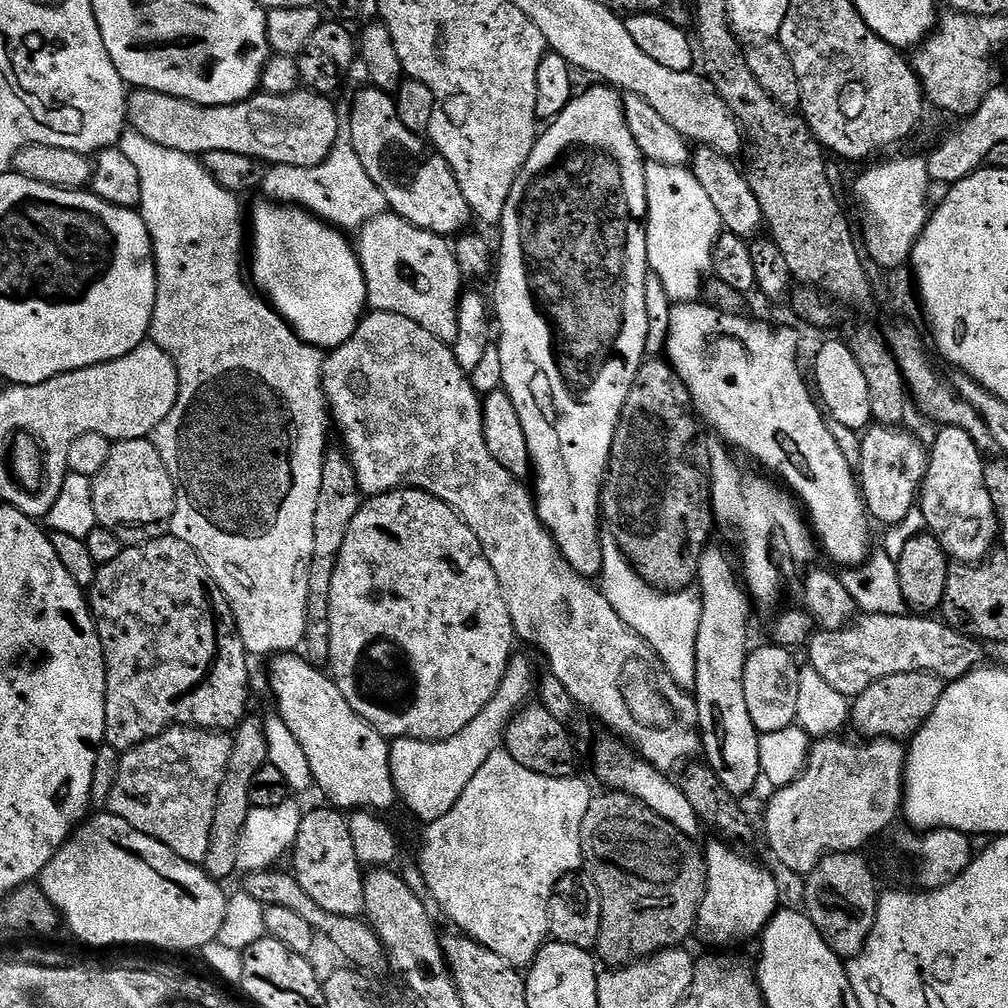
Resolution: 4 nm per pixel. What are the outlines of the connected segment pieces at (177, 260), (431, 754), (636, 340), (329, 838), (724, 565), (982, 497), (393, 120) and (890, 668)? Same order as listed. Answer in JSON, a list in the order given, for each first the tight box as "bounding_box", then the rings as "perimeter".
[{"bounding_box":[118,131,330,658],"perimeter":[[[125,131],[118,147],[126,158],[130,158],[130,162],[134,162],[134,166],[138,166],[138,179],[142,181],[138,211],[146,222],[152,238],[152,252],[156,256],[156,301],[150,340],[163,352],[170,354],[180,379],[180,393],[178,402],[174,402],[174,410],[170,410],[170,414],[150,437],[158,454],[162,454],[162,462],[166,462],[176,487],[176,513],[172,519],[171,535],[177,536],[196,551],[198,558],[202,558],[210,570],[216,585],[223,590],[247,652],[253,657],[265,658],[282,652],[296,652],[303,645],[306,634],[308,567],[314,554],[314,506],[318,506],[318,490],[322,490],[322,462],[326,451],[324,439],[328,436],[328,428],[330,432],[330,409],[322,386],[325,353],[298,339],[292,327],[267,300],[257,295],[253,285],[246,279],[246,212],[240,209],[241,197],[223,188],[197,157],[182,154],[178,150],[166,150],[166,146],[158,146],[158,142],[142,138],[142,134]]]},{"bounding_box":[388,654,533,825],"perimeter":[[[520,654],[513,655],[508,662],[508,672],[502,678],[494,698],[484,707],[482,714],[478,714],[478,718],[474,718],[474,722],[470,722],[470,726],[466,726],[448,740],[392,740],[388,753],[390,754],[392,781],[396,787],[399,803],[401,805],[404,803],[418,819],[424,820],[425,825],[433,824],[438,818],[450,814],[450,810],[458,802],[458,798],[462,798],[462,794],[474,778],[474,774],[478,774],[478,770],[482,770],[482,762],[486,762],[486,758],[490,758],[490,754],[494,754],[503,745],[504,732],[508,729],[508,724],[513,716],[529,703],[528,695],[531,692],[533,695],[532,664]]]},{"bounding_box":[490,87,650,578],"perimeter":[[[596,87],[600,88],[592,88],[589,92],[582,93],[580,97],[577,95],[569,101],[568,105],[561,110],[559,116],[552,120],[547,127],[545,127],[548,129],[546,129],[545,132],[543,129],[543,131],[537,135],[536,145],[532,147],[532,153],[528,155],[528,161],[520,167],[520,173],[516,175],[516,181],[510,190],[508,201],[502,210],[502,218],[500,219],[500,223],[498,225],[498,231],[500,231],[500,248],[498,244],[498,267],[494,272],[494,277],[496,276],[496,293],[493,294],[492,300],[490,296],[490,304],[494,309],[495,323],[496,320],[500,323],[500,345],[498,345],[498,351],[500,353],[500,378],[502,381],[502,388],[503,391],[508,393],[509,398],[512,399],[514,410],[518,410],[518,418],[522,422],[522,430],[526,434],[528,455],[531,463],[534,465],[534,472],[536,468],[536,488],[534,487],[536,513],[539,514],[540,521],[544,523],[544,527],[552,533],[552,538],[555,540],[557,548],[560,549],[560,553],[564,556],[565,562],[567,562],[569,566],[575,570],[575,572],[580,573],[580,575],[585,578],[596,578],[599,577],[600,574],[600,567],[602,566],[602,550],[600,549],[600,541],[602,539],[602,505],[600,503],[602,481],[604,479],[604,473],[608,471],[608,459],[612,453],[612,443],[614,442],[614,434],[616,433],[616,427],[618,426],[620,415],[622,414],[622,406],[630,394],[632,383],[636,377],[636,372],[640,369],[640,365],[646,356],[644,347],[648,341],[647,331],[640,330],[640,332],[624,332],[624,327],[631,322],[632,315],[634,315],[635,312],[643,310],[644,291],[648,288],[648,280],[650,281],[650,269],[648,266],[648,234],[645,225],[642,223],[648,214],[648,197],[644,195],[644,170],[646,167],[646,161],[644,157],[641,156],[640,147],[636,145],[636,139],[632,137],[632,132],[629,130],[628,124],[625,122],[624,111],[619,97],[617,96],[616,98],[614,96],[616,94],[613,91],[610,91],[607,87]]]},{"bounding_box":[290,806,365,917],"perimeter":[[[331,806],[323,807],[301,815],[298,838],[290,856],[291,867],[302,890],[306,890],[322,910],[339,916],[359,917],[364,911],[365,873],[358,862],[358,854],[354,854],[348,816]]]},{"bounding_box":[694,546,762,798],"perimeter":[[[712,546],[705,547],[700,554],[700,565],[696,571],[696,580],[698,587],[698,595],[702,602],[702,614],[700,615],[700,625],[698,626],[698,674],[696,675],[696,687],[694,689],[694,699],[696,702],[696,709],[698,710],[698,718],[700,719],[700,734],[702,737],[702,752],[706,757],[706,763],[711,767],[718,778],[721,779],[722,786],[726,790],[733,793],[737,798],[743,797],[743,792],[748,792],[756,783],[761,783],[762,775],[759,764],[759,740],[762,733],[754,726],[754,722],[750,718],[750,710],[746,707],[746,686],[744,685],[744,667],[748,661],[748,654],[750,651],[750,643],[748,644],[748,604],[750,605],[750,597],[746,591],[745,585],[738,579],[738,572],[732,569],[730,561],[724,557],[724,552],[720,548],[712,548]]]},{"bounding_box":[918,427,998,564],"perimeter":[[[941,427],[937,431],[928,452],[928,469],[920,482],[918,507],[924,516],[924,526],[944,548],[944,553],[953,561],[962,564],[978,564],[993,551],[992,543],[998,540],[996,507],[984,485],[985,457],[980,448],[966,434],[966,430]]]},{"bounding_box":[350,86,474,238],"perimeter":[[[371,86],[356,100],[352,108],[352,140],[350,147],[362,158],[366,174],[382,190],[389,209],[414,226],[445,238],[463,233],[474,220],[473,205],[466,202],[464,189],[452,176],[447,160],[432,154],[429,160],[419,160],[408,153],[408,144],[418,140],[417,133],[402,126],[396,115],[396,102],[389,93]]]},{"bounding_box":[807,614,984,698],"perimeter":[[[928,614],[902,616],[861,615],[859,619],[836,632],[820,630],[809,639],[807,663],[838,694],[849,698],[861,696],[867,688],[894,674],[929,672],[945,682],[961,680],[973,668],[981,667],[984,656],[981,643],[963,636]]]}]

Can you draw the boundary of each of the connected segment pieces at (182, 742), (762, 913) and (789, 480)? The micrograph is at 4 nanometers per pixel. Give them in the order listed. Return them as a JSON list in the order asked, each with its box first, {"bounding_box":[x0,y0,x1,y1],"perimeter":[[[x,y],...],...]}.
[{"bounding_box":[107,728,233,865],"perimeter":[[[168,728],[121,755],[107,811],[130,822],[134,830],[162,842],[178,858],[203,865],[233,745],[233,737],[224,730]]]},{"bounding_box":[695,842,781,950],"perimeter":[[[717,842],[706,848],[704,861],[708,871],[706,894],[698,910],[695,935],[704,944],[713,944],[713,949],[728,950],[731,944],[755,941],[763,933],[781,907],[780,888],[776,880],[760,864],[747,860],[735,852],[735,847]]]},{"bounding_box":[666,302,870,566],"perimeter":[[[680,302],[673,308],[676,309],[666,316],[666,359],[686,386],[695,415],[699,419],[701,416],[729,449],[745,452],[750,459],[757,460],[765,473],[771,474],[792,493],[802,505],[819,547],[834,563],[839,566],[863,564],[870,551],[868,509],[864,507],[854,466],[846,454],[838,450],[825,413],[814,399],[809,381],[808,384],[804,381],[796,365],[795,334],[788,328],[771,328],[768,324],[747,320],[744,314],[719,312],[703,302]]]}]

